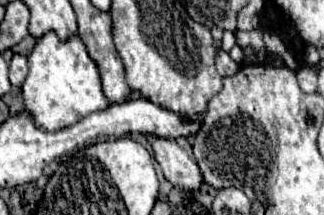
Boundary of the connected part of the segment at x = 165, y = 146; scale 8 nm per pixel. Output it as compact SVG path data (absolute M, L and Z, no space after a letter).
M146 136L152 146L154 158L160 164L164 178L182 190L198 190L202 184L202 172L198 164L174 142L158 136Z

